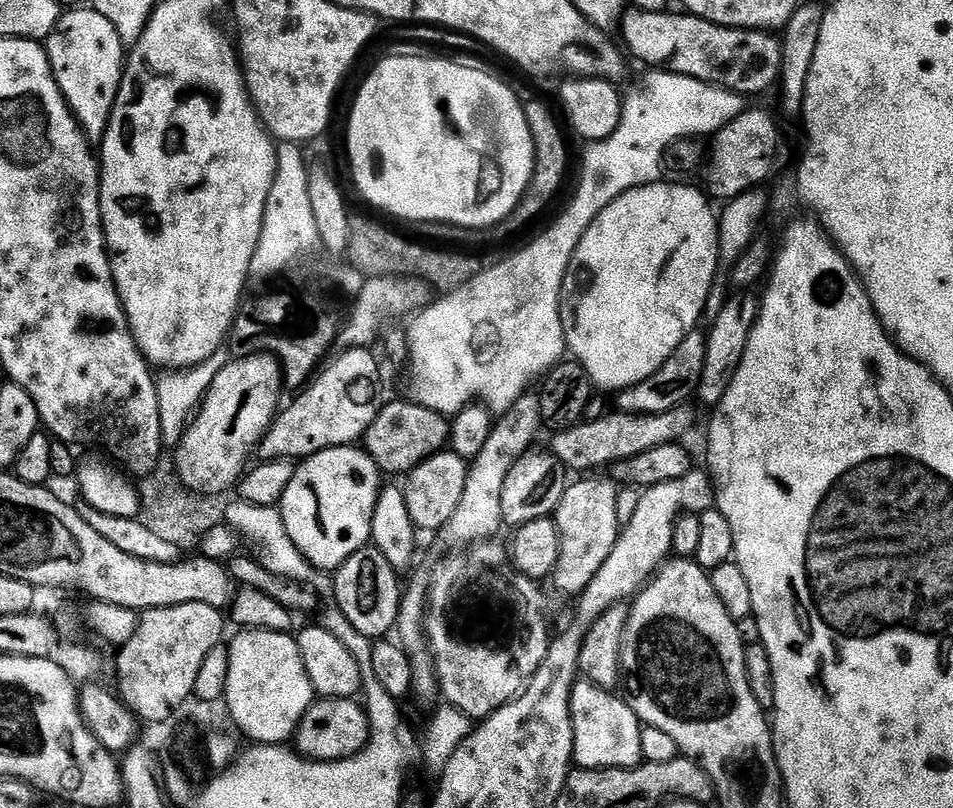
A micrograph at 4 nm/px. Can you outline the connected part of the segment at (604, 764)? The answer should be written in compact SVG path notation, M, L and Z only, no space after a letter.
M577 679L572 686L572 697L568 709L572 719L574 746L572 759L581 768L635 768L642 760L642 738L640 737L641 723L632 712L627 699L616 697L615 691L600 688L589 680Z

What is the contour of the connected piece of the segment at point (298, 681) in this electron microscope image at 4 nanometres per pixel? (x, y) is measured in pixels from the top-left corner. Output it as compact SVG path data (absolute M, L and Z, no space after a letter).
M253 628L235 634L232 644L227 645L230 678L226 678L223 698L232 715L232 723L257 745L283 745L286 742L283 740L293 739L296 727L314 703L312 683L302 666L295 635Z

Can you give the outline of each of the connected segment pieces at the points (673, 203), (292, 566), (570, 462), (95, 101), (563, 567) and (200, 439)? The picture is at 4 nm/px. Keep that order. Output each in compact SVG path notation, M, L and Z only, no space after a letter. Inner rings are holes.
M664 183L643 184L641 188L630 190L614 202L610 202L606 206L606 210L602 210L602 214L598 214L594 218L594 222L588 227L584 237L580 239L580 245L574 250L572 261L566 270L566 278L560 295L560 317L564 327L564 343L576 363L584 367L586 374L592 379L592 383L597 389L623 390L632 388L659 370L662 362L666 362L666 358L670 358L670 354L674 354L674 350L678 350L680 343L697 327L703 314L703 307L706 306L707 295L710 294L712 286L718 280L716 267L721 267L722 264L719 252L718 216L715 211L712 213L711 206L713 207L713 205L710 203L709 197L701 189L700 193L698 189L691 188L688 184Z
M234 500L228 505L225 521L241 537L246 538L246 536L249 536L254 543L261 544L258 559L263 568L270 570L270 574L289 576L291 580L297 580L299 584L307 584L321 601L335 601L336 589L333 577L314 567L304 557L302 550L298 550L298 546L294 546L290 534L286 534L286 522L282 518L279 507L254 506L253 503L246 503L243 500L235 502Z
M688 406L672 408L653 416L634 416L615 411L614 416L600 416L597 420L573 424L571 428L557 431L550 445L550 451L565 469L572 468L576 474L592 474L595 468L604 468L607 464L627 462L638 454L646 454L654 446L675 444L683 441L684 435L692 428L692 412Z
M92 6L65 11L55 30L48 35L46 51L52 76L80 131L89 141L103 140L126 63L126 45L120 40L114 22L104 18Z
M580 478L577 484L576 481L569 483L554 513L556 529L560 535L560 553L554 581L564 592L580 594L586 586L590 586L590 578L602 570L602 562L610 558L610 550L614 550L614 542L620 536L622 512L620 516L616 488L608 480L592 479L596 478Z
M273 355L232 358L225 363L174 449L174 472L187 491L201 496L219 496L227 493L227 488L237 487L249 463L248 455L259 449L260 441L278 415L280 390L281 369Z

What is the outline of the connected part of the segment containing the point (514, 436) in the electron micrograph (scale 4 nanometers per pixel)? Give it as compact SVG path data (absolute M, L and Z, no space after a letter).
M536 394L520 396L510 410L506 410L493 423L490 438L486 438L486 446L482 446L482 454L478 454L468 466L466 490L462 490L462 498L458 501L458 510L454 510L454 518L450 525L450 533L456 540L464 542L488 542L499 528L505 527L502 518L502 486L506 486L506 474L510 474L510 466L518 462L533 447L536 431L541 431L540 397Z

